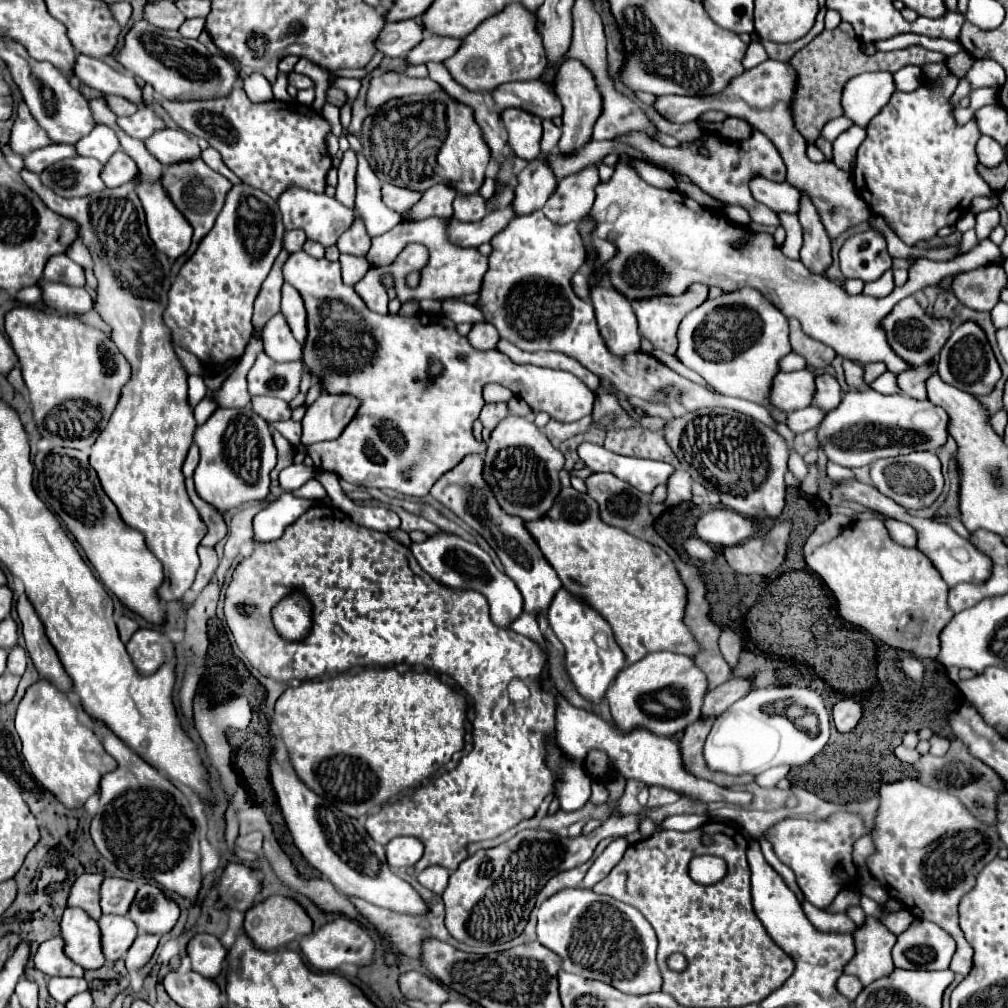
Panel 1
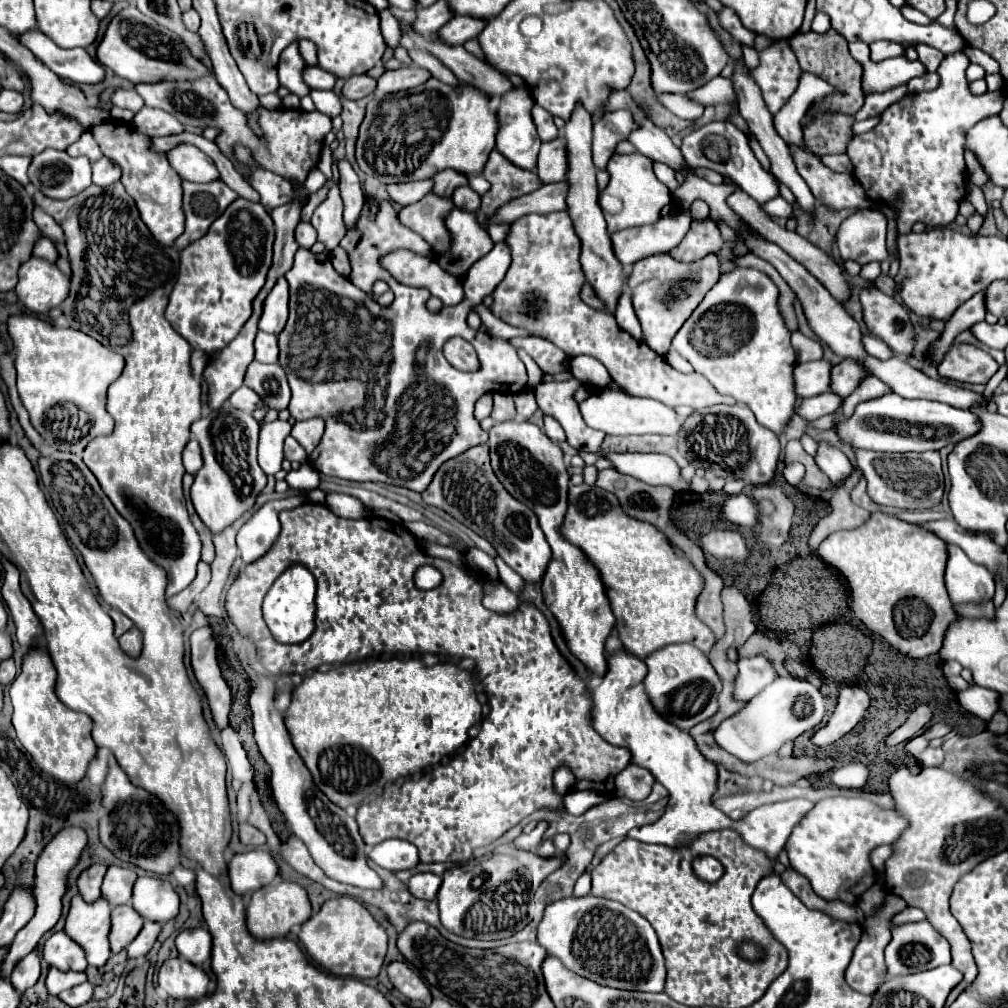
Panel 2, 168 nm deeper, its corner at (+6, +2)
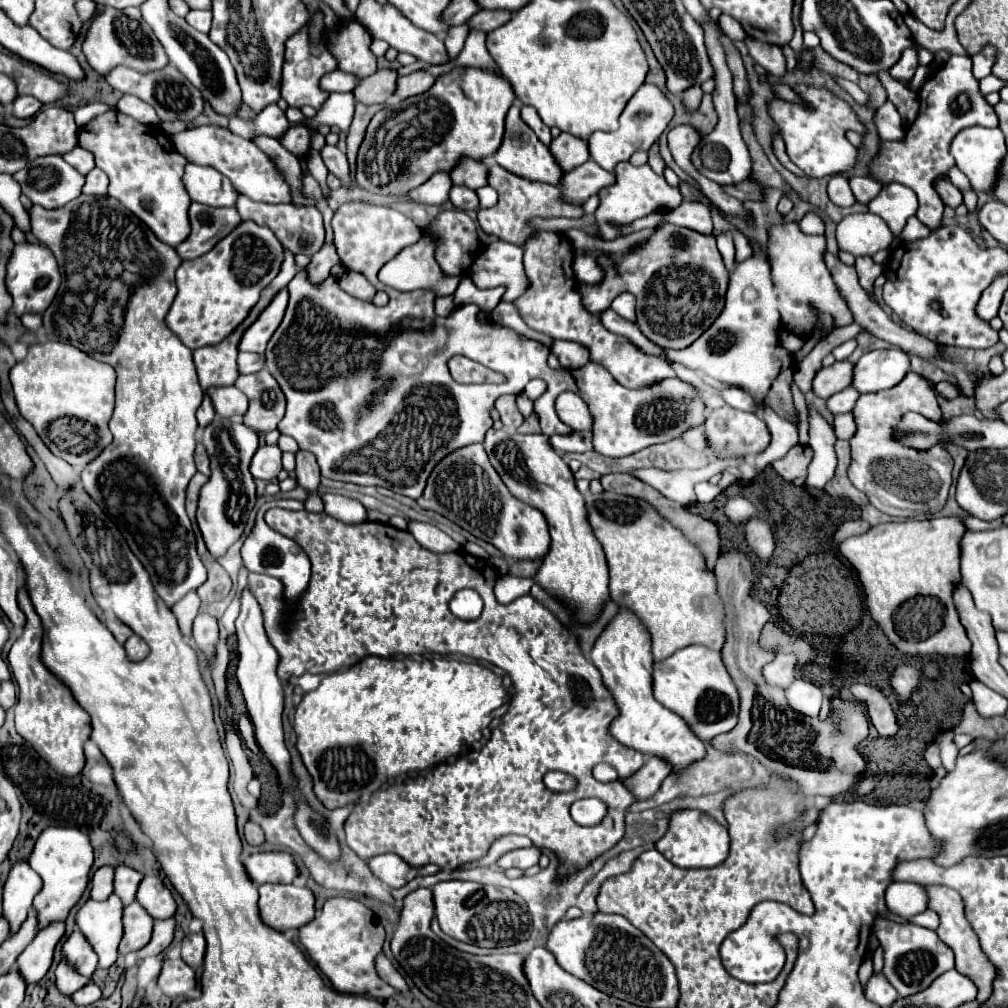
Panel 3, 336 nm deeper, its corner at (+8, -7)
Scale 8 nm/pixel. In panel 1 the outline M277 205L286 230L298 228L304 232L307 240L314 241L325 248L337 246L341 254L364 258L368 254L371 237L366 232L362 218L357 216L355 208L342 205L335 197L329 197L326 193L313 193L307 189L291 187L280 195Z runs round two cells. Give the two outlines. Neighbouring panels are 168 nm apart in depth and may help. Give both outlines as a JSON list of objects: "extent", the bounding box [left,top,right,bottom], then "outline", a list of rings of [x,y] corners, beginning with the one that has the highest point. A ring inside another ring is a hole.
[{"extent":[277,187,357,248],"outline":[[[297,187],[284,190],[284,193],[277,199],[277,205],[286,230],[298,228],[304,232],[307,240],[314,241],[325,248],[336,246],[339,237],[355,224],[357,216],[355,208],[342,205],[335,197],[329,197],[326,193],[313,193]]]},{"extent":[336,216,371,257],"outline":[[[356,216],[355,224],[339,237],[336,246],[341,254],[366,257],[371,246],[371,237],[368,236],[361,217]]]}]

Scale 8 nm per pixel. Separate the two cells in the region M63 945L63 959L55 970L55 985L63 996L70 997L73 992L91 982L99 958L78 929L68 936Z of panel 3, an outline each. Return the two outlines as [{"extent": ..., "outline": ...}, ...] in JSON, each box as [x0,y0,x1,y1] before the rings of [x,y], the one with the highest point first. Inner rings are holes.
[{"extent":[62,929,99,978],"outline":[[[76,929],[62,946],[62,958],[68,965],[86,978],[91,978],[97,969],[99,958],[86,937]]]},{"extent":[55,959,91,997],"outline":[[[63,959],[55,971],[55,985],[63,996],[70,997],[73,992],[84,988],[85,984],[91,982],[91,978],[82,976],[82,974],[77,972],[71,965],[68,965],[67,961]]]}]

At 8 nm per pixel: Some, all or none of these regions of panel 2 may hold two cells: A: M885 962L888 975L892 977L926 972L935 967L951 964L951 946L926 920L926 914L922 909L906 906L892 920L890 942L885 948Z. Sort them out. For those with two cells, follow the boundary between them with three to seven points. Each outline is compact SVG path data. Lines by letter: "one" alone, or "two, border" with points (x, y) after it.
A: two, border (925, 920), (908, 921), (892, 925)

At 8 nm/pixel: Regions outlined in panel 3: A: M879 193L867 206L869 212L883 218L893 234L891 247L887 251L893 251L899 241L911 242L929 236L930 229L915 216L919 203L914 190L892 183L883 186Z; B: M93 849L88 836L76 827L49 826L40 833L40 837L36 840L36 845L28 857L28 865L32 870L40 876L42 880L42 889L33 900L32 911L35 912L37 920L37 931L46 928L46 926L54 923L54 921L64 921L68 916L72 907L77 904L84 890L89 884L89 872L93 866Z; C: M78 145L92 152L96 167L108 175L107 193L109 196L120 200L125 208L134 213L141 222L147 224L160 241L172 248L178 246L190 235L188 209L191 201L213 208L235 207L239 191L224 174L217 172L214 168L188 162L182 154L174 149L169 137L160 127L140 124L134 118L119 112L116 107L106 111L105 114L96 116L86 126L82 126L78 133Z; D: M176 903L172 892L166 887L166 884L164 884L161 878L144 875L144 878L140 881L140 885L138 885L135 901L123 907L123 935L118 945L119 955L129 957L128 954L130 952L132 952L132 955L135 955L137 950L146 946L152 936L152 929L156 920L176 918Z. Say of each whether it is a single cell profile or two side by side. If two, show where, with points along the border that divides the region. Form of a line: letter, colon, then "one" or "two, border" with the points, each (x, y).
A: two, border (914, 215), (903, 225), (899, 233), (901, 240)
B: one
C: two, border (187, 161), (183, 166), (181, 182), (191, 200)
D: two, border (135, 901), (145, 910), (155, 920)

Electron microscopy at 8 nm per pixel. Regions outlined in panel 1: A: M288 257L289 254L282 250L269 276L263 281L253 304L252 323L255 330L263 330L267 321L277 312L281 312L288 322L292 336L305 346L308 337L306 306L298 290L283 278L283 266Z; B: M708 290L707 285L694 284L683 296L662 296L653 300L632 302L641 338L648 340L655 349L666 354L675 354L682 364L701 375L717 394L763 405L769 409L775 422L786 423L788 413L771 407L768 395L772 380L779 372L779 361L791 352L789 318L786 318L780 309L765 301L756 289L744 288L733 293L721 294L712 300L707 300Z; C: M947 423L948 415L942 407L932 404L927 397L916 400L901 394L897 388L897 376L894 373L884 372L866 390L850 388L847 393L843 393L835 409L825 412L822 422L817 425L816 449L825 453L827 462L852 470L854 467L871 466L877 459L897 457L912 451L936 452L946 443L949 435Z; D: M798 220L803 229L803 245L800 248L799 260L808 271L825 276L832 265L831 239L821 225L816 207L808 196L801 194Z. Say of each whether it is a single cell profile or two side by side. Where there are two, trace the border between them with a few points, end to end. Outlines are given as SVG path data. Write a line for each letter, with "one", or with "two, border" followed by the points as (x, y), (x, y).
A: two, border (285, 282), (280, 290), (281, 311)
B: two, border (706, 300), (696, 306), (679, 323), (676, 330), (675, 353)
C: two, border (869, 388), (871, 387), (882, 393), (900, 394)
D: one

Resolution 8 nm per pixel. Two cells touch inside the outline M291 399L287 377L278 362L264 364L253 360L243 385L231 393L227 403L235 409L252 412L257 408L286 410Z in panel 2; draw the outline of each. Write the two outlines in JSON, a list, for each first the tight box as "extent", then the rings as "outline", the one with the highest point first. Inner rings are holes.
[{"extent":[243,360,291,410],"outline":[[[253,360],[248,365],[248,370],[243,385],[250,387],[262,399],[265,410],[286,410],[291,399],[291,390],[287,377],[278,362],[264,364]]]},{"extent":[227,385,263,412],"outline":[[[242,385],[231,393],[227,403],[235,409],[252,412],[254,409],[263,408],[262,399],[246,385]]]}]

